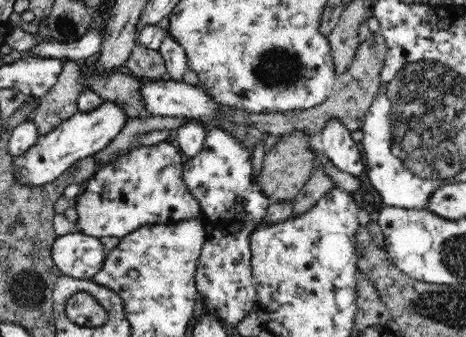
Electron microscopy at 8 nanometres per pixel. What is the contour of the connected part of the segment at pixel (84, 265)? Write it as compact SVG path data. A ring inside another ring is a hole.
M70 232L56 237L52 245L54 264L62 276L91 279L102 269L107 252L100 238Z

